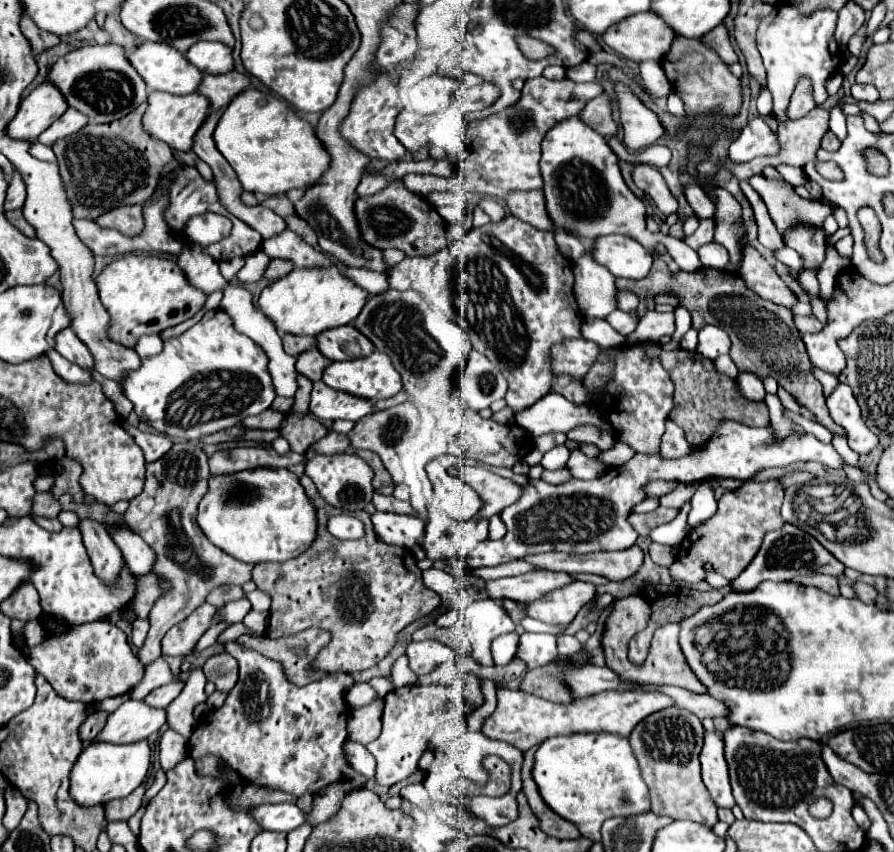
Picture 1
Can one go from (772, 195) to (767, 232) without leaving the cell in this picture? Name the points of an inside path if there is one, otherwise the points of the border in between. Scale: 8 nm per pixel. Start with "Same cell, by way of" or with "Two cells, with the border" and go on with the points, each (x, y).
Two cells, with the border (749, 181), (752, 188), (764, 200), (770, 213), (770, 218), (772, 218), (778, 232), (783, 237)

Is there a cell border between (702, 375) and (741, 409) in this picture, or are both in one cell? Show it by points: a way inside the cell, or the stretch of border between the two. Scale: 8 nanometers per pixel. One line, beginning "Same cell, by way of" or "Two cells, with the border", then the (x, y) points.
Same cell, by way of (713, 402)

